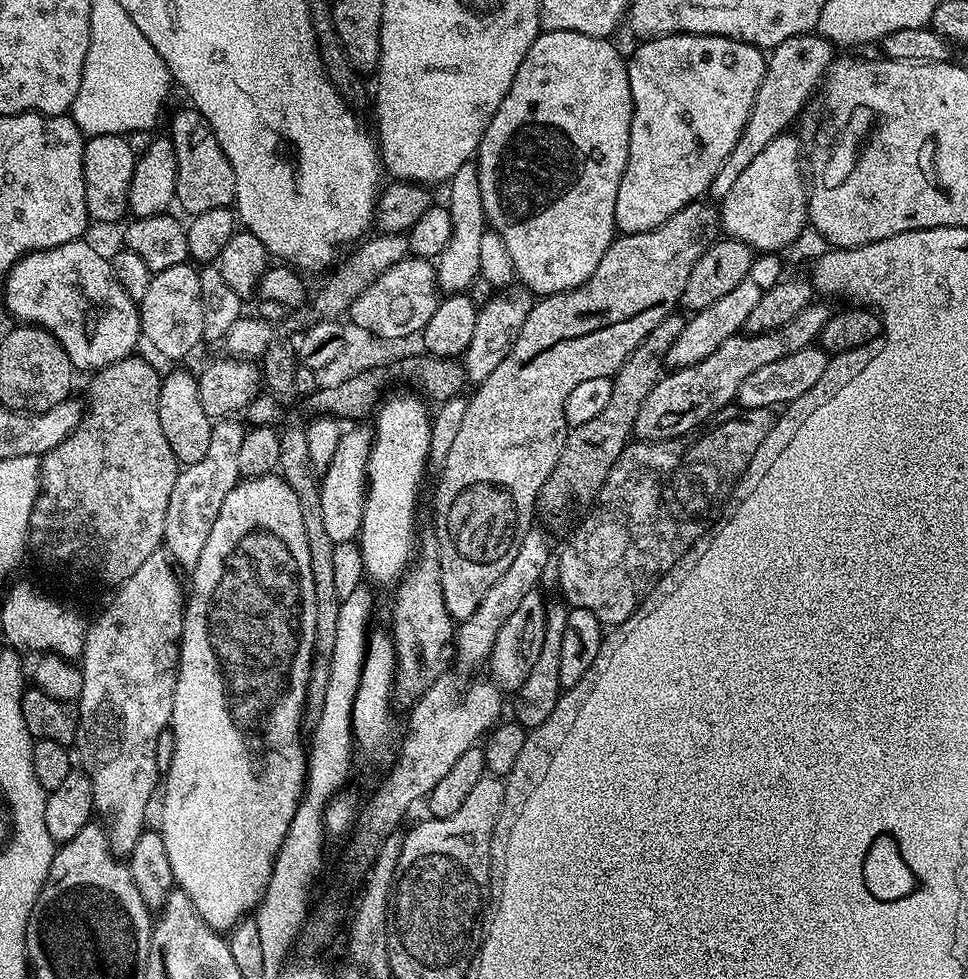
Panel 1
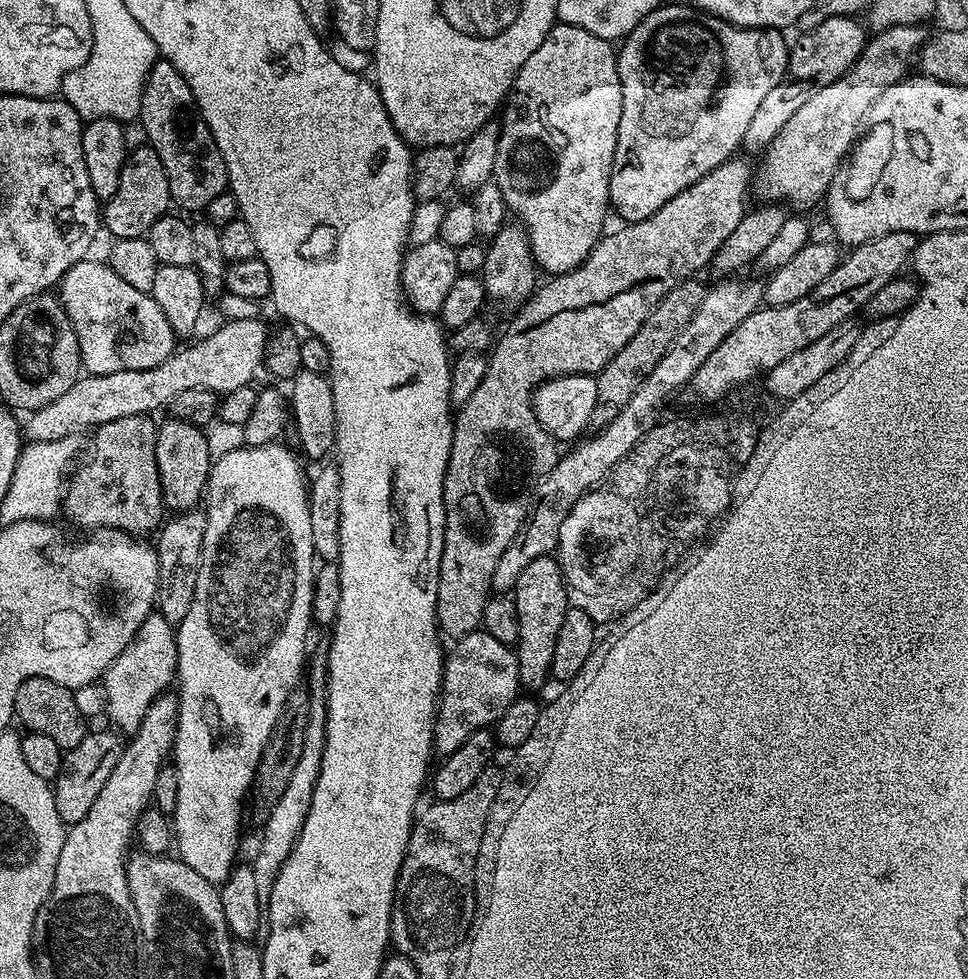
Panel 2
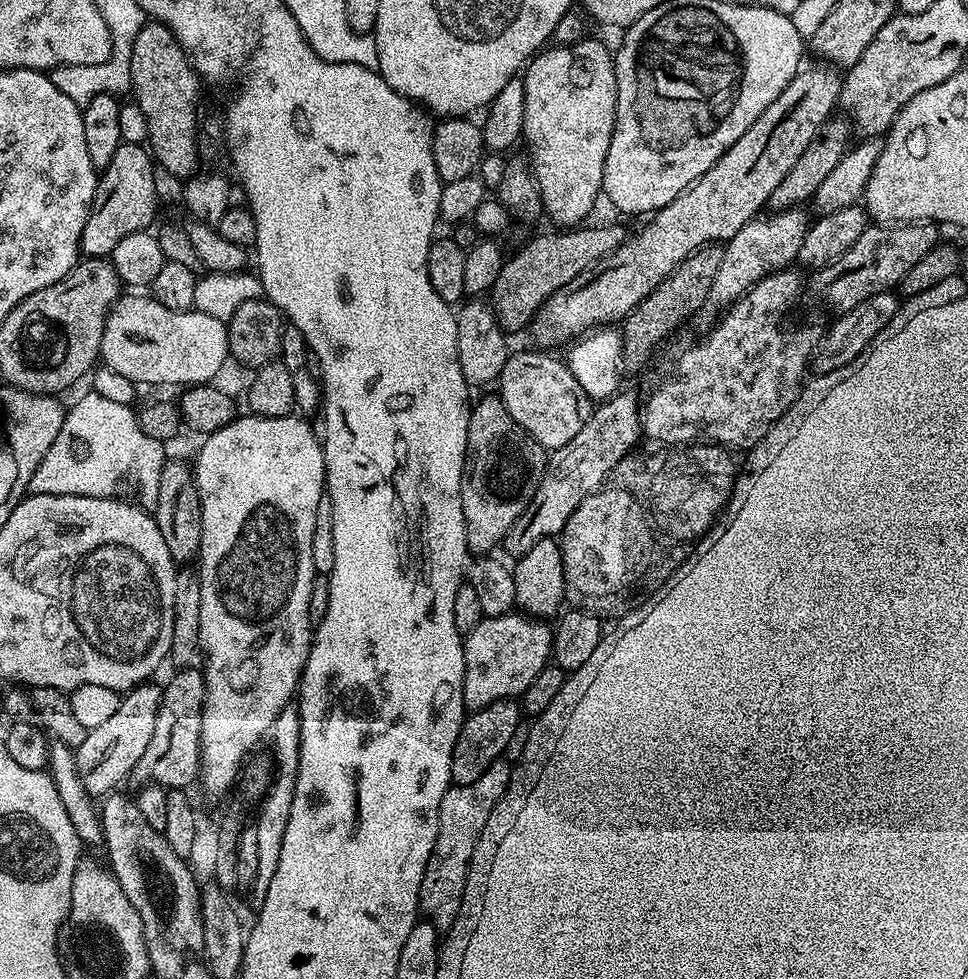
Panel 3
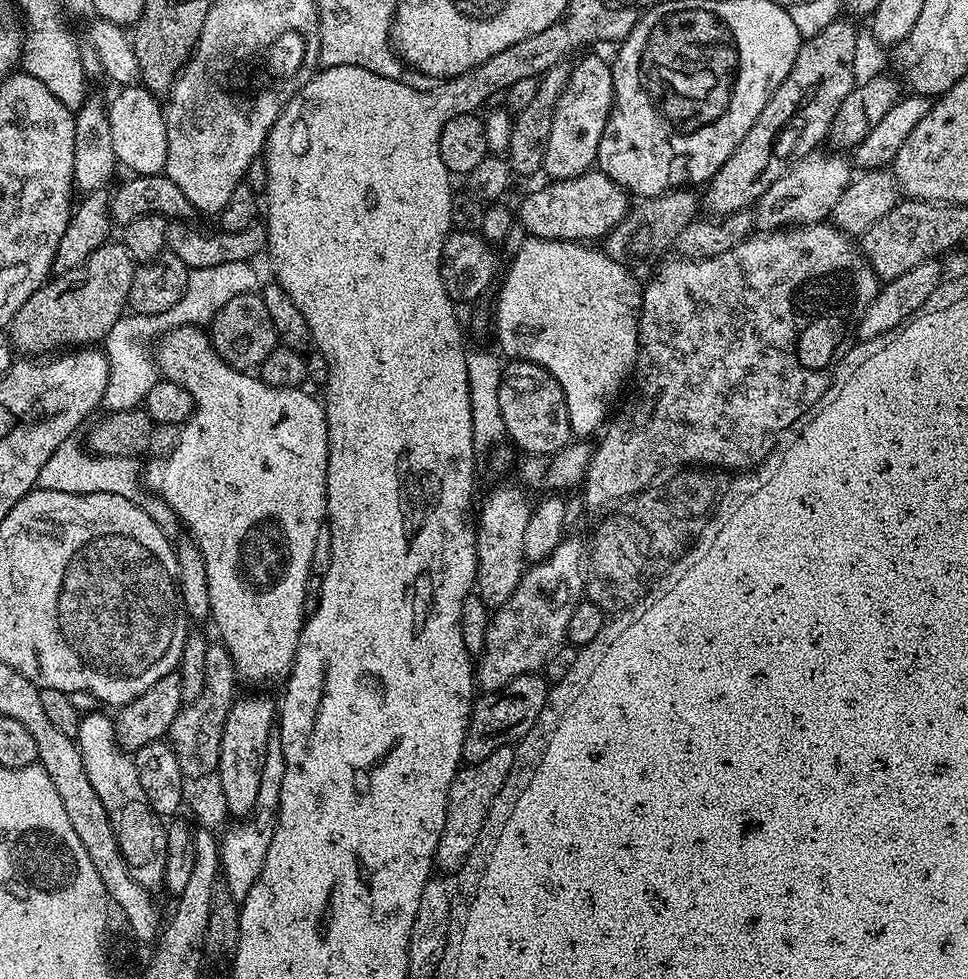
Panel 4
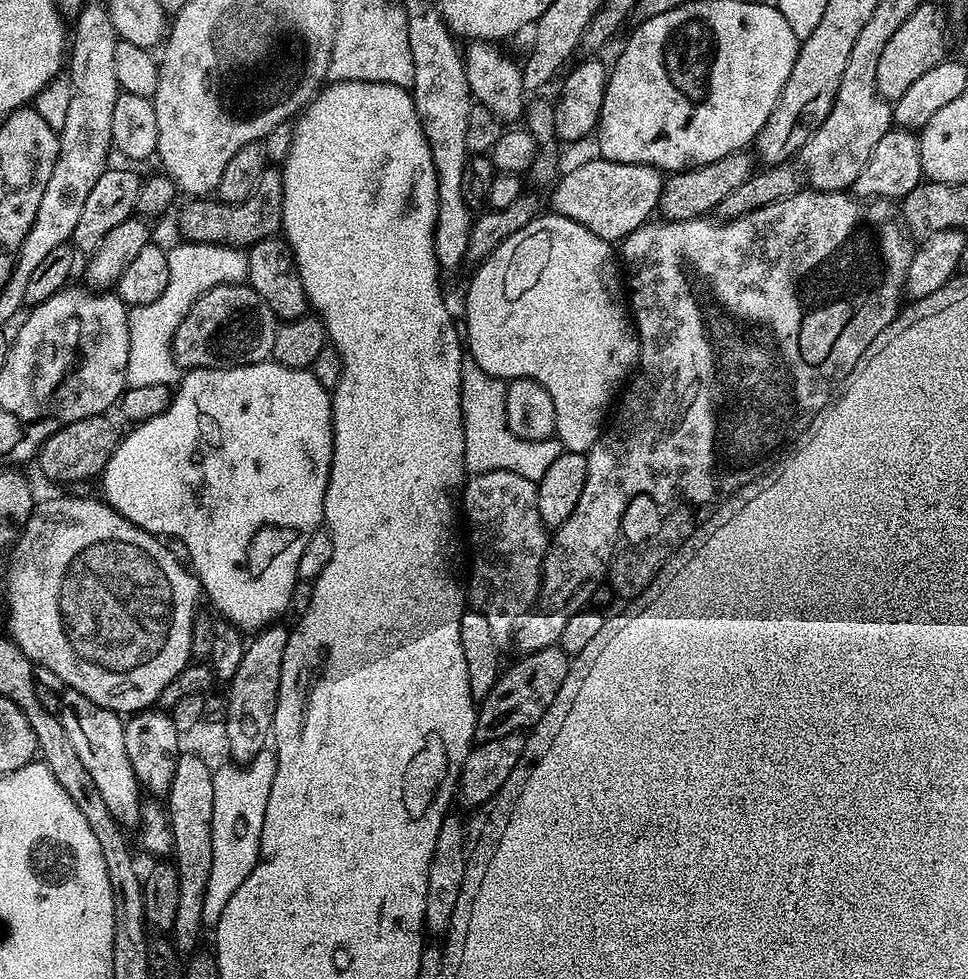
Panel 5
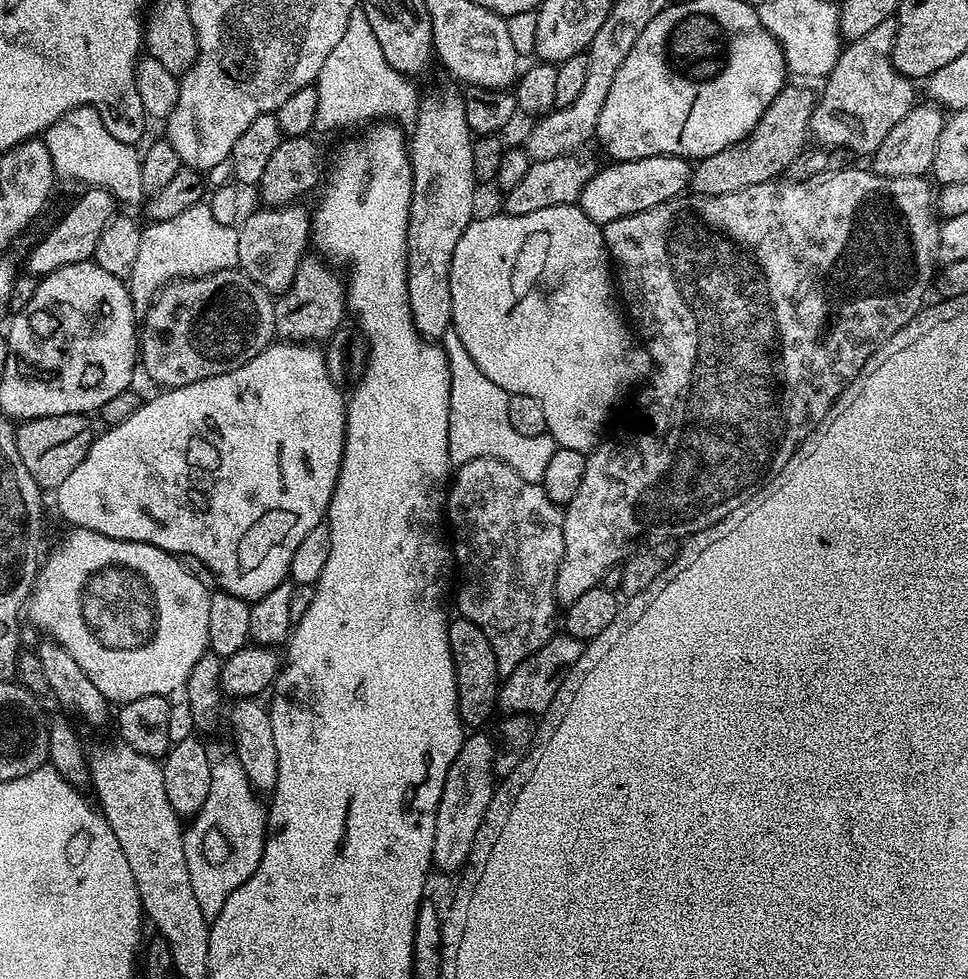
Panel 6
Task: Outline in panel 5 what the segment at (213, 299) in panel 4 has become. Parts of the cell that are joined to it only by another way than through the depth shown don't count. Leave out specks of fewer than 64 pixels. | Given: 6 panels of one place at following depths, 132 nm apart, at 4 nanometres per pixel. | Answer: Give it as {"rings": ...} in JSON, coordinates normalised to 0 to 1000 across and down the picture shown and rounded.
{"rings":[[[212,245],[186,247],[183,253],[175,252],[174,287],[167,300],[154,311],[133,314],[134,362],[130,370],[131,395],[175,394],[187,387],[188,377],[178,364],[178,346],[188,333],[188,325],[205,308],[209,300],[221,292],[250,290],[256,284],[256,259],[251,253],[239,253],[237,249],[215,249]]]}

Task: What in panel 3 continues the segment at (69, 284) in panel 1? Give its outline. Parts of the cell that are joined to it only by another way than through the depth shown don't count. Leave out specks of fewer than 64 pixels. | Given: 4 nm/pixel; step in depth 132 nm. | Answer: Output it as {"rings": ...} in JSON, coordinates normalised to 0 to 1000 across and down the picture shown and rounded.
{"rings":[[[128,300],[112,318],[105,337],[103,368],[106,375],[118,378],[142,394],[148,394],[152,388],[158,388],[161,392],[186,392],[185,394],[214,392],[224,387],[222,384],[233,369],[233,331],[225,325],[217,325],[217,321],[201,317],[181,319],[153,300]]]}

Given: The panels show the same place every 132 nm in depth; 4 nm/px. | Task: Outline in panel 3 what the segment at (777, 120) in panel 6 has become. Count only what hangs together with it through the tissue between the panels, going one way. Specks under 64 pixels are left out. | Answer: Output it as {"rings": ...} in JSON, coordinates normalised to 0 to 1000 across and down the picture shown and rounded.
{"rings":[[[640,229],[607,232],[591,231],[586,235],[562,237],[552,242],[542,253],[535,254],[530,261],[528,258],[522,265],[519,280],[514,280],[514,288],[510,288],[506,299],[506,309],[522,340],[530,341],[540,335],[542,338],[549,332],[550,324],[576,295],[585,293],[591,286],[596,286],[621,270],[647,244],[647,236]]]}

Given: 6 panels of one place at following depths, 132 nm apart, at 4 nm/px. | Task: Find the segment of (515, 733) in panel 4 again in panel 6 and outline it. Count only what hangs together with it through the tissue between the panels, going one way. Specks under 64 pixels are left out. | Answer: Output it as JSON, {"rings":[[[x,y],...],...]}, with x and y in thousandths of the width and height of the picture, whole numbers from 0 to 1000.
{"rings":[[[586,648],[570,649],[564,656],[564,660],[560,660],[560,664],[548,668],[543,676],[539,676],[528,688],[520,692],[515,722],[521,723],[520,726],[525,729],[557,732],[566,724],[568,717],[572,717],[572,709],[576,709],[581,697],[591,685],[593,676],[601,672],[603,664],[604,659],[595,651]]]}

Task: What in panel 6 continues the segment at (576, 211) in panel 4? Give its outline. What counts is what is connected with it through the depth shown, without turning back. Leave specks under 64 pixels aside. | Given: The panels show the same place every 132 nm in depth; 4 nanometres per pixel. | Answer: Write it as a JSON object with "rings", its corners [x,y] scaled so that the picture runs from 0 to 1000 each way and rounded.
{"rings":[[[673,159],[658,163],[628,165],[621,176],[613,175],[599,195],[597,210],[611,225],[621,231],[663,215],[671,215],[690,204],[710,197],[716,169],[705,159]]]}

